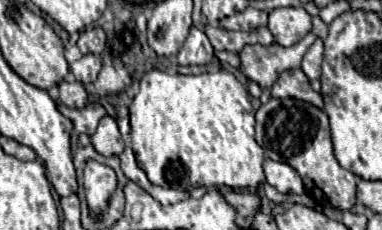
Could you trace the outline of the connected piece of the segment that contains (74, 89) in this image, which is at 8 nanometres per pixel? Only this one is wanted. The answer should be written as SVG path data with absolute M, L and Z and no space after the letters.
M60 82L58 84L60 102L64 102L70 108L84 108L88 102L88 94L80 82Z

